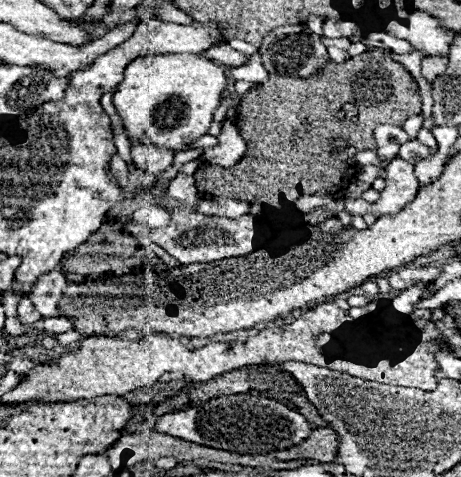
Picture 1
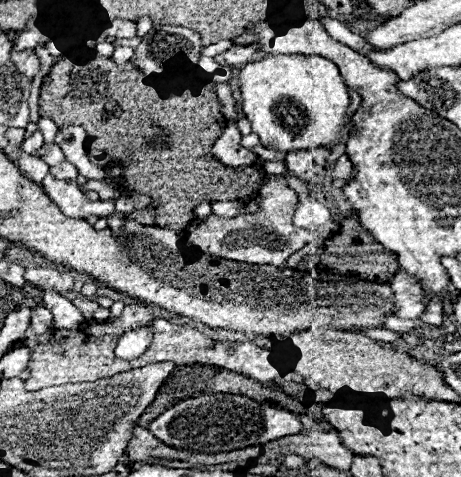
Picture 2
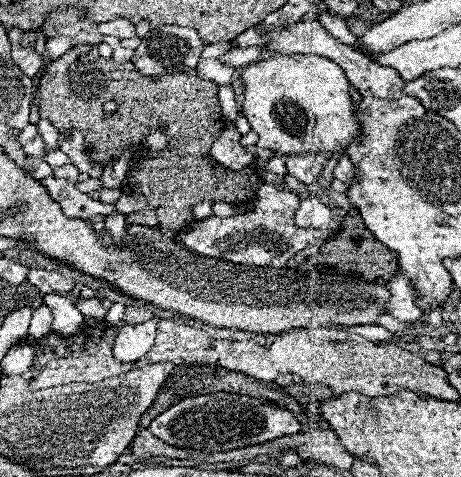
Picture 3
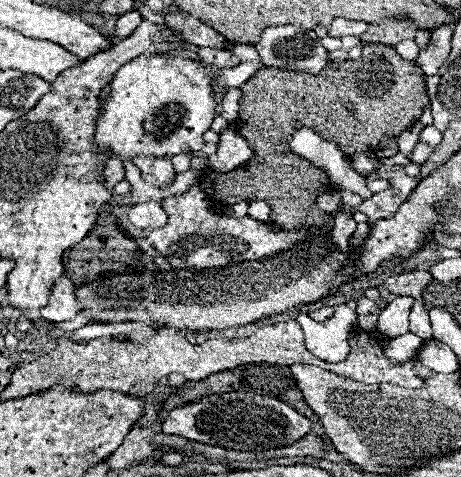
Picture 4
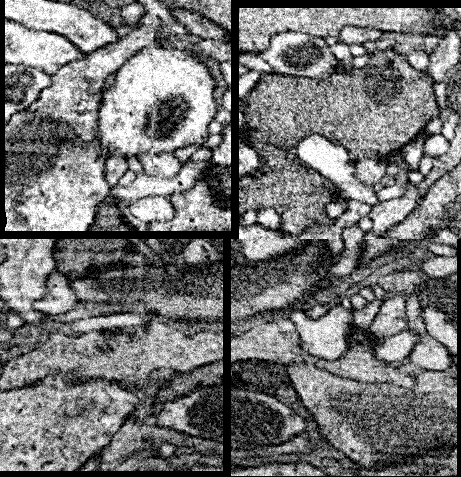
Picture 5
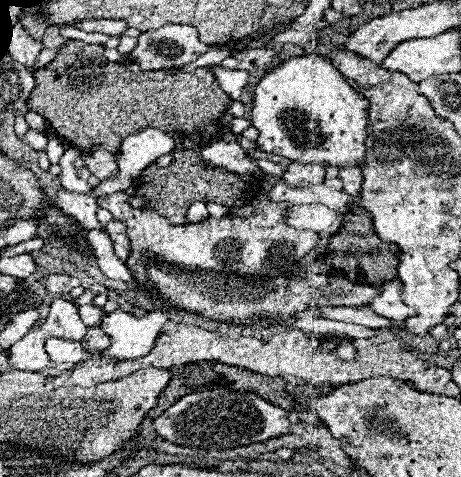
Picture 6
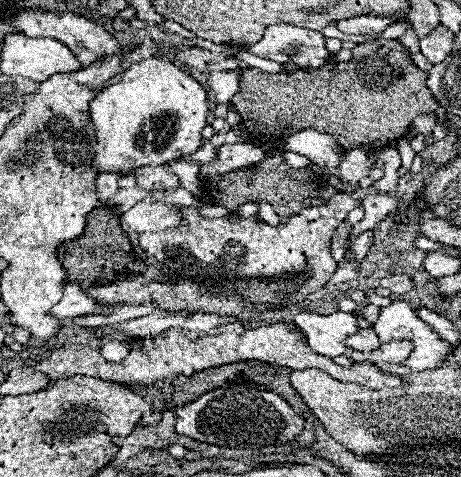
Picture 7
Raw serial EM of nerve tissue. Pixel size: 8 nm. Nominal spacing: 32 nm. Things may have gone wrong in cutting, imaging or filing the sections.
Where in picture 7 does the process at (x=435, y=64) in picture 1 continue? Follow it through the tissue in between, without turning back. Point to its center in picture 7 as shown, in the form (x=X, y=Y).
(x=435, y=47)

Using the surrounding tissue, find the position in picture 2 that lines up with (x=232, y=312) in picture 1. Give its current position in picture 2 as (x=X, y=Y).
(x=228, y=312)

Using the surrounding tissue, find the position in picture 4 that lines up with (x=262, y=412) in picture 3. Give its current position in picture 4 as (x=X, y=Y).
(x=198, y=412)

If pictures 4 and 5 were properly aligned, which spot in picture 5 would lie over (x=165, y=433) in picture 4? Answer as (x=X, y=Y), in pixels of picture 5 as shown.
(x=157, y=426)

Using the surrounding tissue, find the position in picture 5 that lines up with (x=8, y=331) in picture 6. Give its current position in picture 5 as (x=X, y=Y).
(x=447, y=329)

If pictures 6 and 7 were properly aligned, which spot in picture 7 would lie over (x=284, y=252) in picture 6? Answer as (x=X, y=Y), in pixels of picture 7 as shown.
(x=176, y=252)

